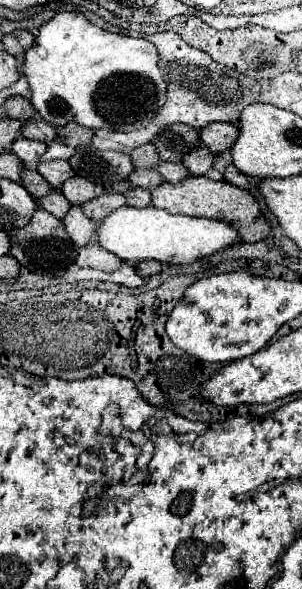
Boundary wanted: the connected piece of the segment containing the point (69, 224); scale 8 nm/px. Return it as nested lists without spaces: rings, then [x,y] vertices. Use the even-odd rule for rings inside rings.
[[[72,207],[68,211],[68,217],[62,219],[66,229],[68,229],[68,235],[72,235],[72,241],[76,247],[84,247],[92,241],[96,241],[96,225],[82,213],[80,207]]]

